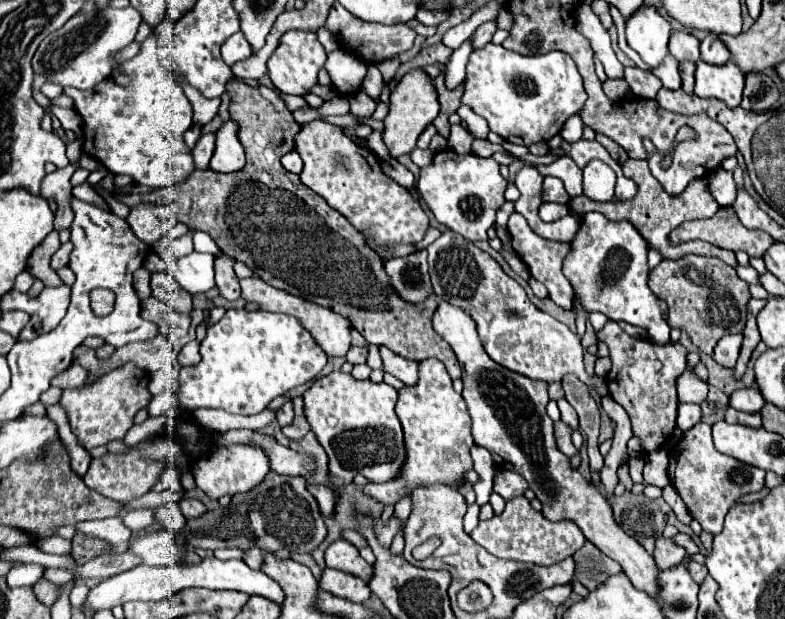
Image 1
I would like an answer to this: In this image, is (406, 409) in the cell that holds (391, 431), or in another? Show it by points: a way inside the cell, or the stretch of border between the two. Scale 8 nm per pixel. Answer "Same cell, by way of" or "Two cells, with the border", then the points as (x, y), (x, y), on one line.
Two cells, with the border (369, 482), (382, 483), (391, 481), (392, 478), (400, 474), (400, 470), (406, 461), (404, 433), (401, 422), (395, 413), (398, 392)

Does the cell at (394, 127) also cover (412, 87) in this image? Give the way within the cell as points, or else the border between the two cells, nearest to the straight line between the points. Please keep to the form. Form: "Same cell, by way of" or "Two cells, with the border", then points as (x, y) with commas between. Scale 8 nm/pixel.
Same cell, by way of (399, 116)

